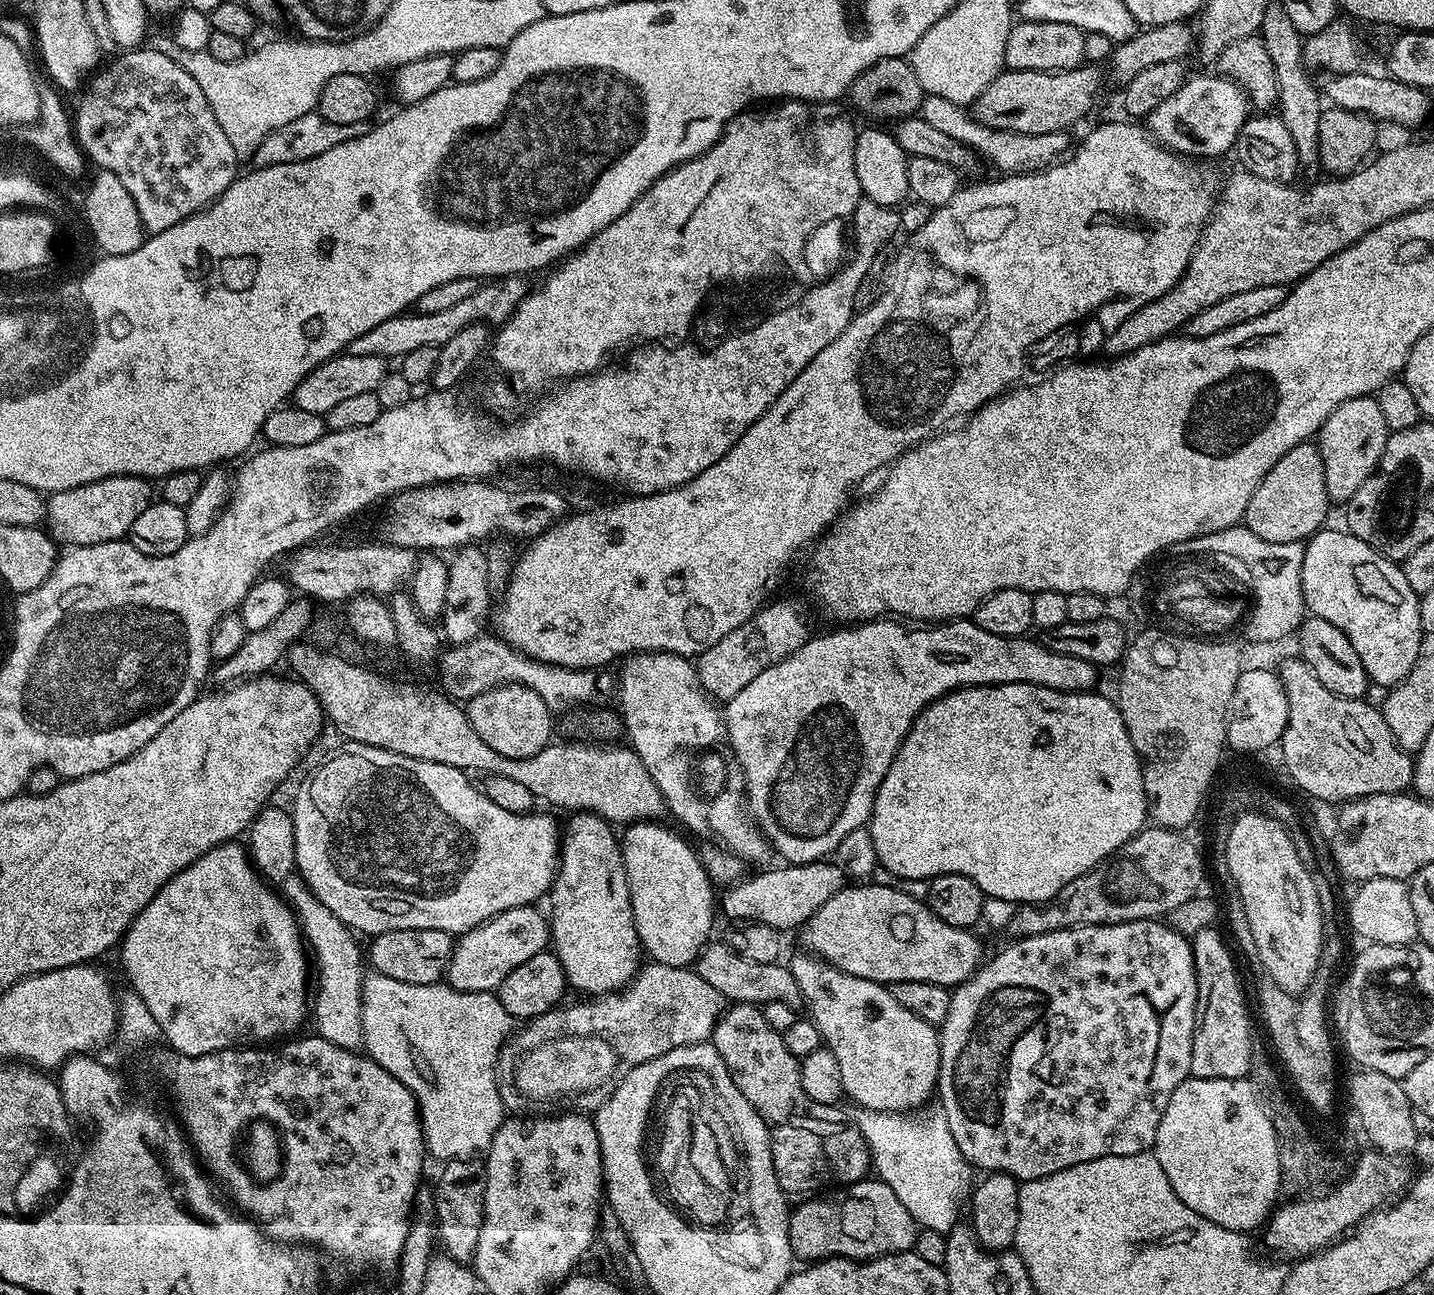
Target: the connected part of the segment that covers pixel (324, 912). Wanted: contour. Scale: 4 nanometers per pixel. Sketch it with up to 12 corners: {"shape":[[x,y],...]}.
{"shape":[[299,871],[282,895],[314,957],[315,1031],[364,1042],[357,937]]}

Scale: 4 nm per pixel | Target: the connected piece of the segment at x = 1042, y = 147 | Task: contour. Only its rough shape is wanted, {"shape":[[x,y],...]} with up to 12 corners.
{"shape":[[925,95],[930,126],[1000,174],[1022,176],[1069,151],[1067,131],[1018,134]]}

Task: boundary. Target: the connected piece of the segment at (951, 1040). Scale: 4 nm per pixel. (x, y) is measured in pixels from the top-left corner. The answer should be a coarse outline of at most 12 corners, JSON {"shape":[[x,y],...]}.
{"shape":[[1167,922],[1025,936],[952,992],[939,1107],[1018,1182],[1147,1152],[1189,1079]]}

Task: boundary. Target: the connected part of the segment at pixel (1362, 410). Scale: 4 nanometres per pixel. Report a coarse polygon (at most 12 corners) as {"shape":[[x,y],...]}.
{"shape":[[1350,398],[1318,447],[1329,501],[1376,473],[1390,433],[1378,402]]}

